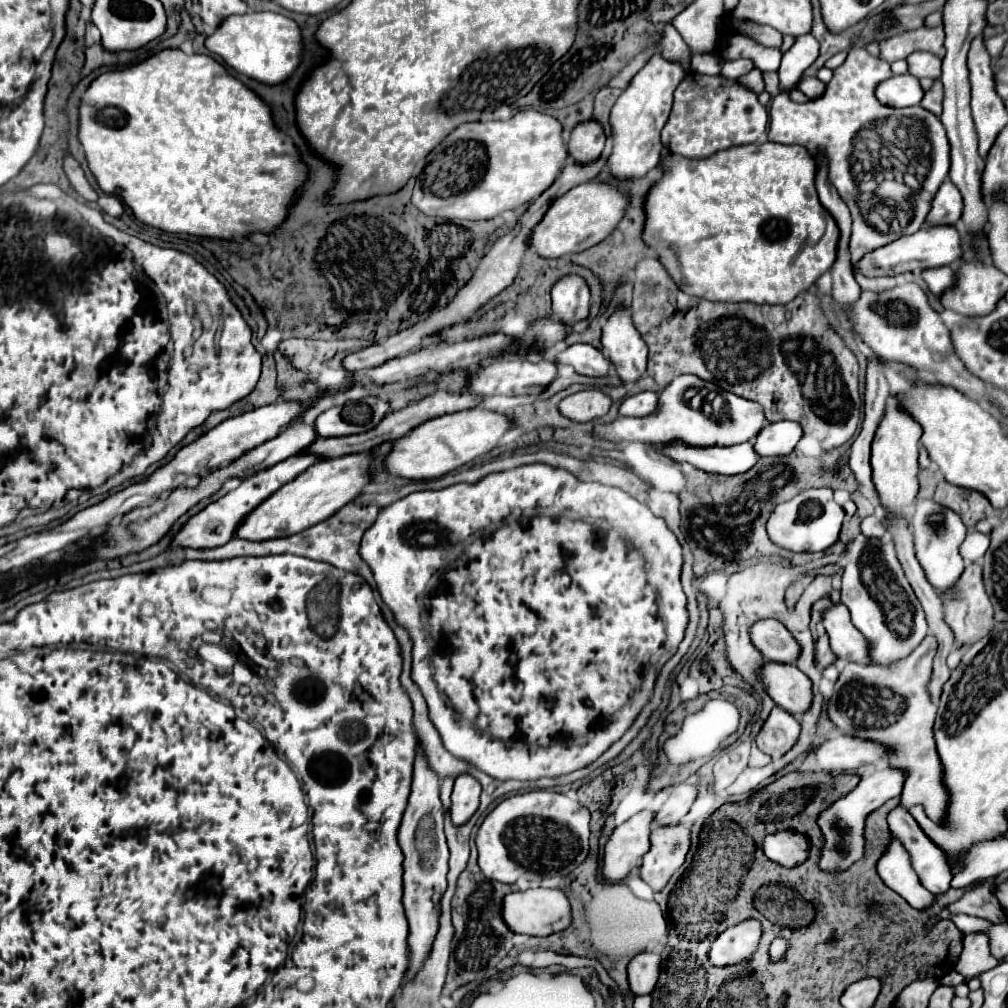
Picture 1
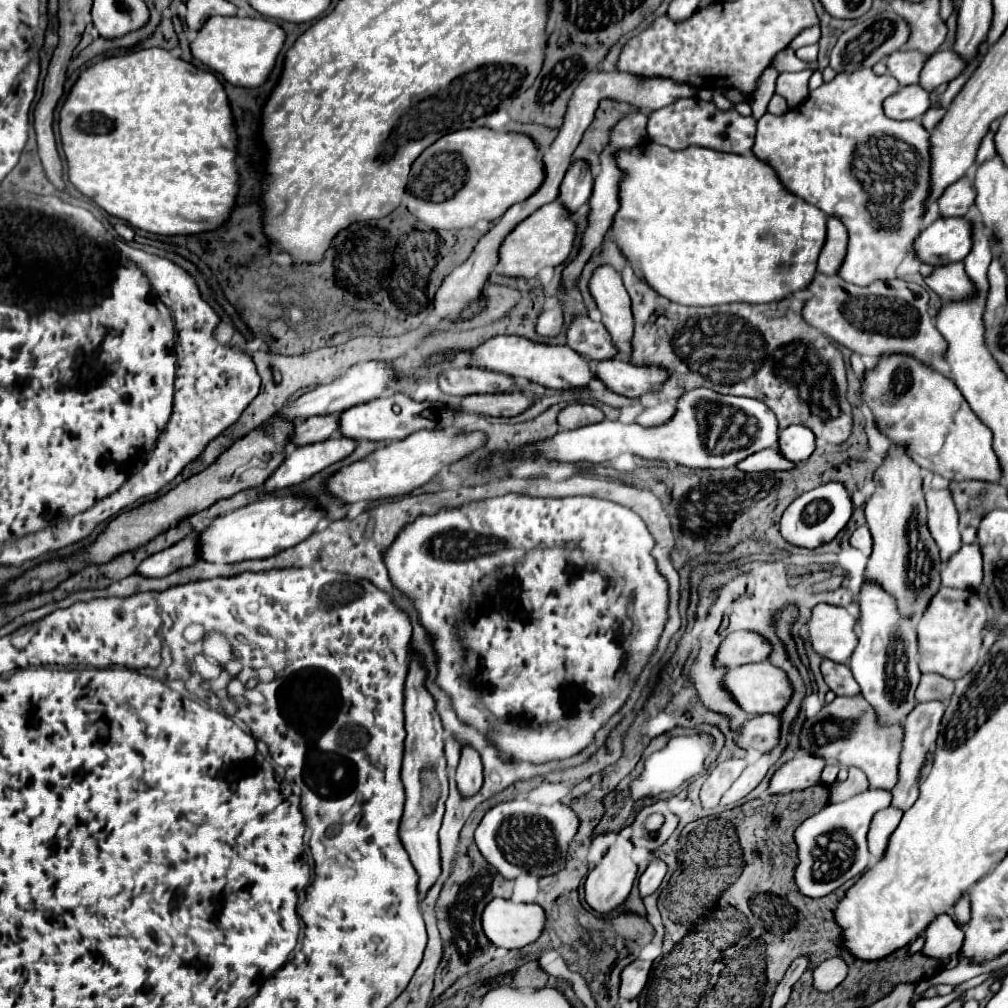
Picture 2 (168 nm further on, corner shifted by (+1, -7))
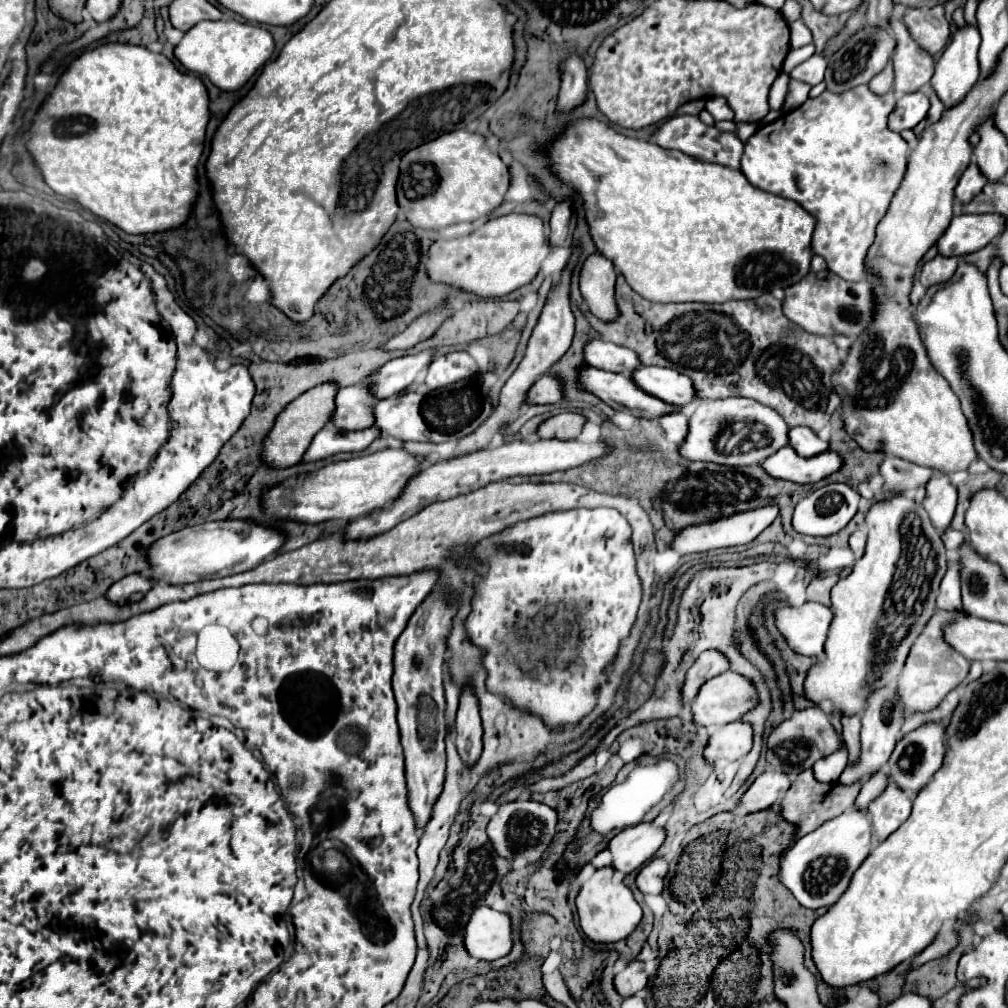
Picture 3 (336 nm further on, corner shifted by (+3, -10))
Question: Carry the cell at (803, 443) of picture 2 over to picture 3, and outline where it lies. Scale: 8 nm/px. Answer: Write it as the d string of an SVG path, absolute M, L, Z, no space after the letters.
M805 426L789 430L789 446L793 446L793 450L803 458L817 456L829 448L827 442L823 442L811 428Z

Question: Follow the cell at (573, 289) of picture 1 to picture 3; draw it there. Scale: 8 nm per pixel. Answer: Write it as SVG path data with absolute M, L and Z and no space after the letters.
M601 338L589 340L583 348L583 356L585 356L585 362L589 362L589 366L593 366L593 368L619 372L619 374L627 374L627 376L633 372L633 368L639 366L637 354L633 350L621 348L613 342L601 340Z

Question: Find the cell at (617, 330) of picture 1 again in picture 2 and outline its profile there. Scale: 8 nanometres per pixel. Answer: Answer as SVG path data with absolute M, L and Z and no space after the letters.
M601 265L589 279L589 293L597 303L597 309L603 315L603 325L613 337L619 353L631 353L631 335L633 335L633 315L631 299L623 287L621 275L611 265Z

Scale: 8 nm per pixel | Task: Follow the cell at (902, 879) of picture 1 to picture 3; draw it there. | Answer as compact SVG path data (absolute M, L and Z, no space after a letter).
M889 780L887 790L869 806L873 834L877 842L883 842L893 830L897 830L911 814L911 798L901 792L895 783Z

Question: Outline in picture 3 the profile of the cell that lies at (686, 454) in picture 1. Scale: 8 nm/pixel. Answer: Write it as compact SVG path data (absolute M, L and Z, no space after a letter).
M785 446L769 456L761 468L773 478L791 480L797 484L813 484L837 472L841 468L841 458L829 450L813 458L801 458L797 452L793 452L791 446Z

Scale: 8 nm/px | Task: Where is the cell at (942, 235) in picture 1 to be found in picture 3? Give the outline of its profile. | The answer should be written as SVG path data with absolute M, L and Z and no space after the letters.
M957 214L937 240L941 256L967 256L985 248L1003 232L1005 222L997 214Z

